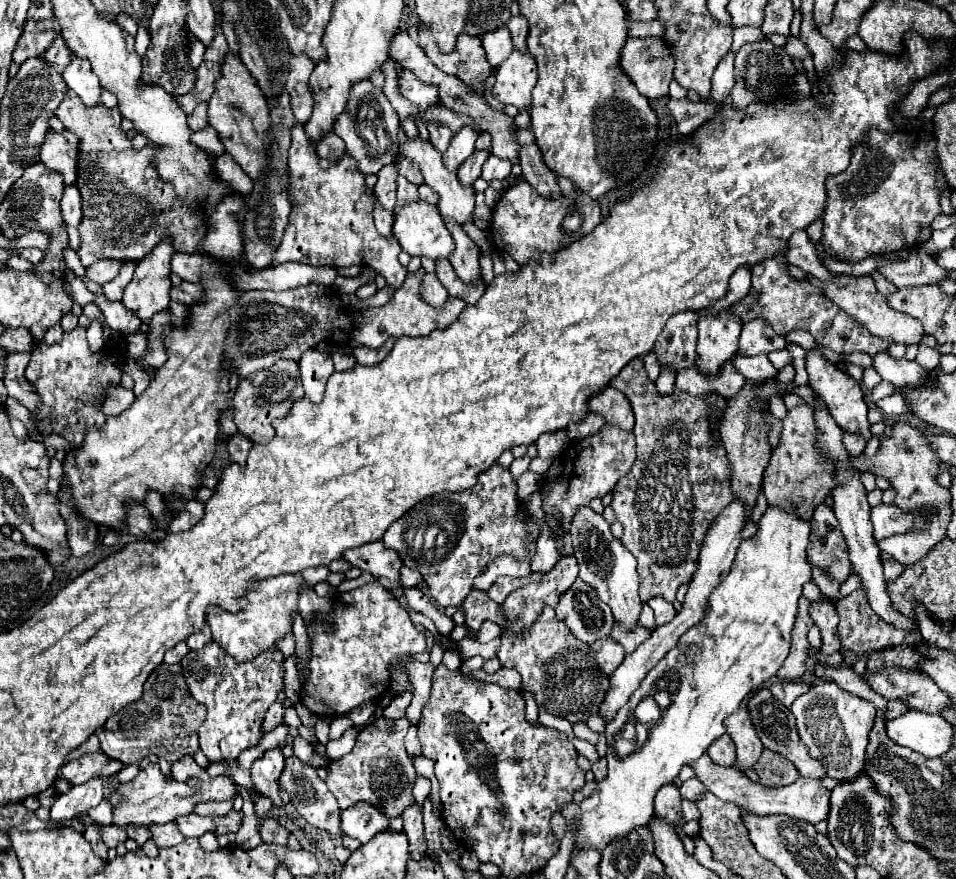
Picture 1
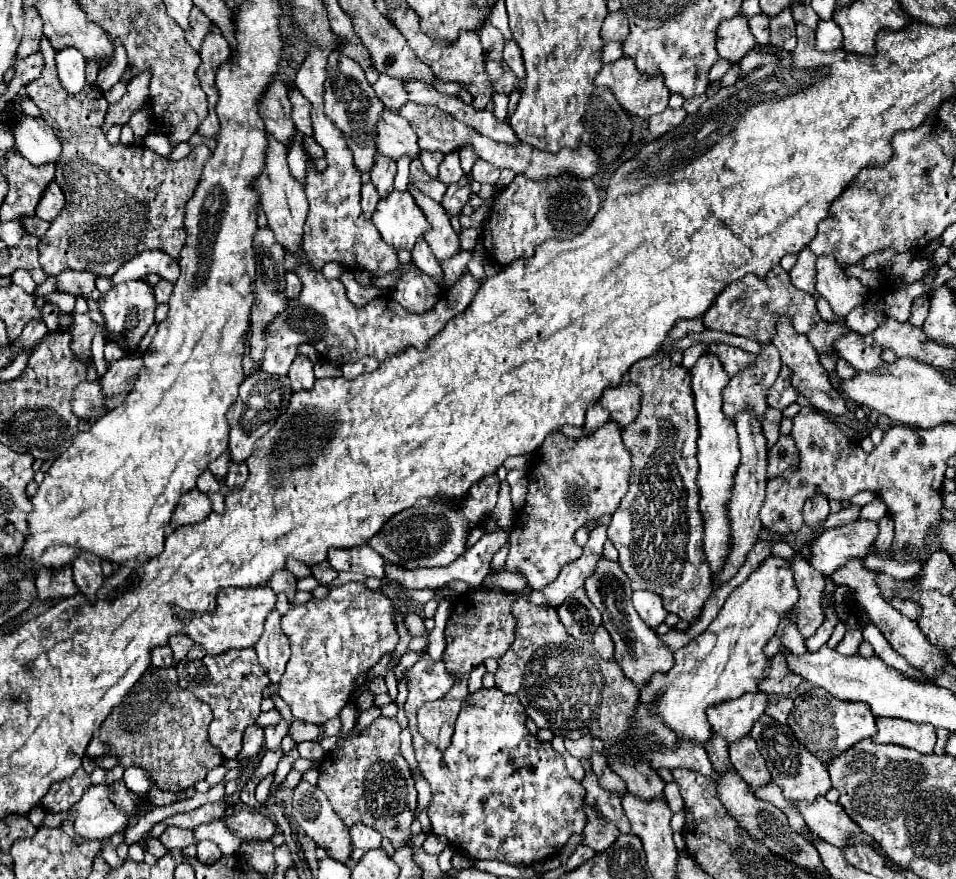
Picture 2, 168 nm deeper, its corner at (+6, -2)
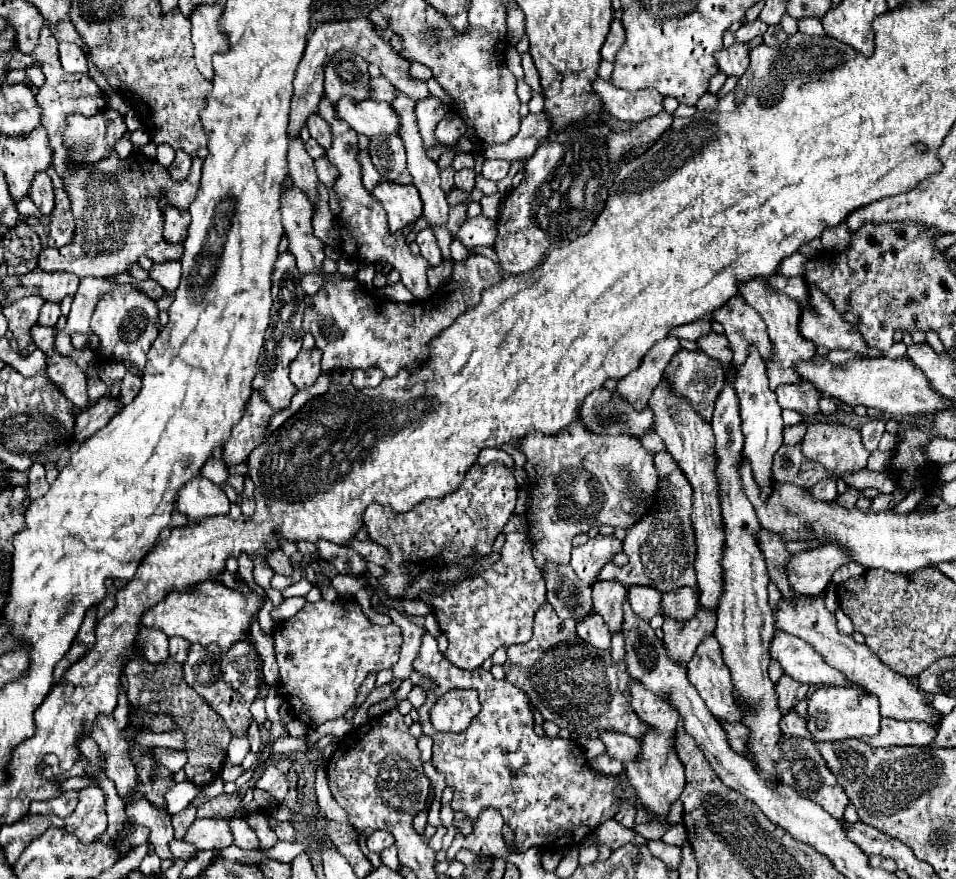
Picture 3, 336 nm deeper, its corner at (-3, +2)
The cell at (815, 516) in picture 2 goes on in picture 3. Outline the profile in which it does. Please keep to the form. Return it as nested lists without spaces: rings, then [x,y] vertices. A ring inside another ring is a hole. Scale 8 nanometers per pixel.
[[[826,478],[826,480],[818,482],[812,488],[812,494],[818,500],[836,500],[836,480],[834,478]]]

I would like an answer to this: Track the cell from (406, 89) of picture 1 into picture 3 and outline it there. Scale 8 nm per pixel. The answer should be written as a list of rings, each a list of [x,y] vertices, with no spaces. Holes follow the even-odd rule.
[[[382,76],[370,80],[370,98],[376,102],[392,103],[396,96],[396,88]]]

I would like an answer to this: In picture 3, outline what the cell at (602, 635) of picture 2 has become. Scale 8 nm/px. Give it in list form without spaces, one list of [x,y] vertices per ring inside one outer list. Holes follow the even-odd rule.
[[[618,580],[594,584],[594,592],[592,592],[594,610],[604,618],[610,632],[616,632],[622,626],[622,618],[624,618],[622,604],[626,602],[626,594],[628,588],[622,586]]]

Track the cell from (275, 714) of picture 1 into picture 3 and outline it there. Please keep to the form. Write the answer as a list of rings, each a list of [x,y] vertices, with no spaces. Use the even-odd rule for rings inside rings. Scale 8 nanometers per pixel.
[[[252,722],[248,728],[247,738],[250,742],[251,752],[258,753],[261,750],[262,742],[259,725]]]

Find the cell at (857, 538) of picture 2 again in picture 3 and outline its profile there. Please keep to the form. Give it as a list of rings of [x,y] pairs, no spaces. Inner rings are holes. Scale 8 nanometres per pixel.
[[[828,544],[818,550],[794,554],[790,562],[786,562],[786,576],[796,594],[818,596],[828,586],[834,570],[848,562],[844,550],[838,550],[836,544]]]

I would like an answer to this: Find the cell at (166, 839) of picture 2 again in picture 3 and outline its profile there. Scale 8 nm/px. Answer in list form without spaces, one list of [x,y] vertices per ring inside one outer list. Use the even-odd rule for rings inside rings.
[[[222,818],[196,820],[188,828],[184,840],[200,850],[224,850],[234,844],[234,836],[230,836],[230,824]]]

